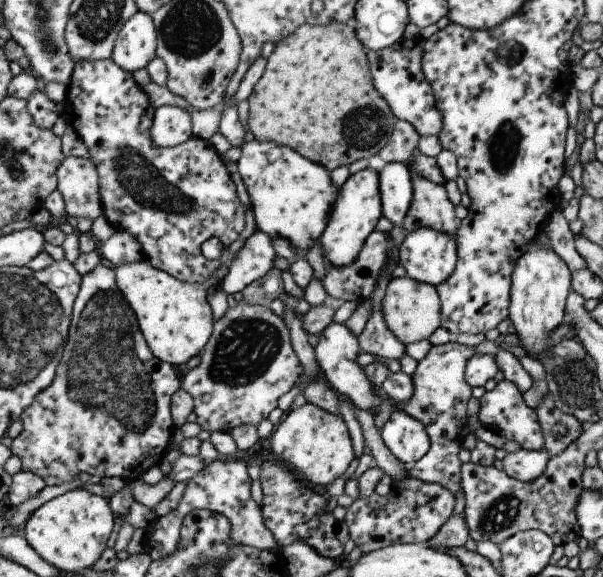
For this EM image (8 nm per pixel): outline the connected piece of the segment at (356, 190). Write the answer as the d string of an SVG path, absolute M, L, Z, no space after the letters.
M369 167L351 175L340 188L340 196L333 205L328 228L320 237L324 258L338 268L356 263L365 242L375 232L379 219L384 215L380 190L380 171Z

